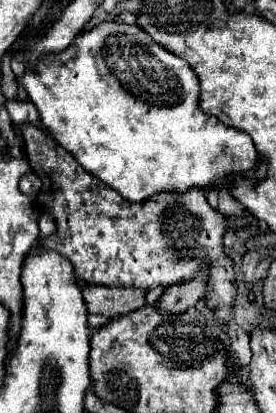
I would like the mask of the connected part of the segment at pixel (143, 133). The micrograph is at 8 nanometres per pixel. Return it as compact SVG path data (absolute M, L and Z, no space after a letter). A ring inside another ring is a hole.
M103 21L101 25L93 27L91 31L81 33L63 53L59 53L55 57L47 55L47 57L39 59L37 73L25 71L25 75L21 77L21 83L27 89L29 99L35 103L39 117L41 117L41 123L53 133L53 139L61 147L65 147L85 171L89 171L97 179L105 181L109 187L113 187L129 203L143 203L145 199L151 199L157 193L185 193L191 187L201 189L201 191L213 189L217 185L227 187L231 183L233 175L245 175L247 171L251 171L259 163L257 149L255 149L255 145L247 133L233 129L233 127L227 127L217 117L201 111L201 107L199 107L199 79L197 79L195 71L185 63L185 59L173 55L171 51L167 51L165 47L155 43L143 29L139 29L135 25L117 23L117 21Z

